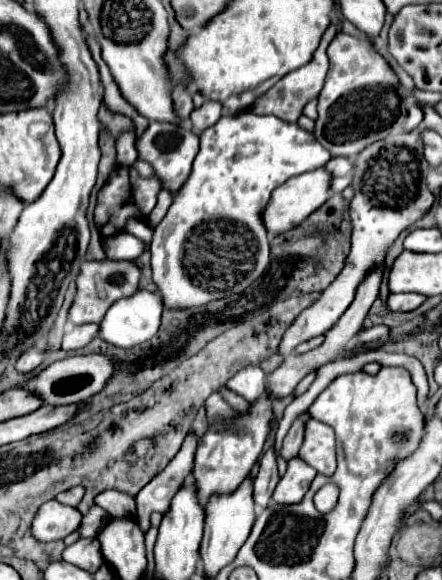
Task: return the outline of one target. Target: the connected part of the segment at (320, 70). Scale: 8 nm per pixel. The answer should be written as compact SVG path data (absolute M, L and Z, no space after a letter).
M332 22L332 24L326 28L326 32L324 32L324 36L322 36L322 40L320 40L320 46L316 48L316 52L314 52L312 60L310 60L306 66L298 68L296 72L286 74L286 76L282 78L282 82L278 82L274 88L270 88L266 94L262 94L262 96L260 96L260 98L252 104L252 108L250 108L250 110L252 110L254 114L274 114L274 116L278 116L278 118L282 118L282 120L296 122L296 120L298 120L298 116L302 114L304 104L306 104L310 98L318 96L318 94L320 94L320 90L322 90L324 76L326 76L326 70L328 70L326 46L328 46L328 44L330 44L330 40L336 36L336 32L338 32L338 24L336 24L336 22Z

